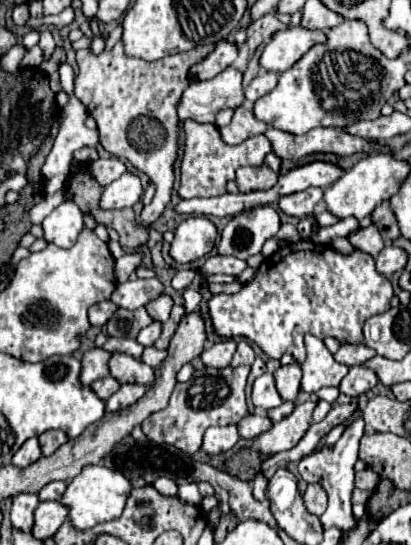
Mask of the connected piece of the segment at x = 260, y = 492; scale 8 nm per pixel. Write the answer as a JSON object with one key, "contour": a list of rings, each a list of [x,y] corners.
{"contour":[[[257,475],[253,479],[253,497],[257,501],[265,501],[265,487],[267,487],[267,479],[263,475]]]}

